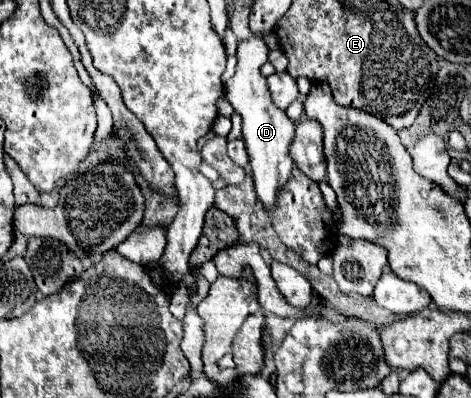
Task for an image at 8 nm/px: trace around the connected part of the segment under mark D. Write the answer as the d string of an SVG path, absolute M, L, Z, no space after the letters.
M251 36L247 40L239 40L235 76L231 76L225 82L225 98L231 102L233 110L243 118L243 138L249 152L249 164L253 170L255 192L257 192L257 198L263 202L265 210L271 212L271 206L275 206L275 196L279 194L279 188L291 176L293 160L289 156L289 144L291 144L295 126L289 120L287 112L273 104L269 96L267 80L259 72L259 68L269 60L267 54L269 54L269 48L265 46L263 38Z

